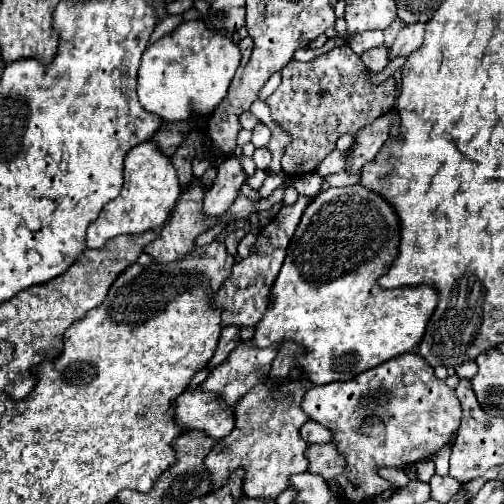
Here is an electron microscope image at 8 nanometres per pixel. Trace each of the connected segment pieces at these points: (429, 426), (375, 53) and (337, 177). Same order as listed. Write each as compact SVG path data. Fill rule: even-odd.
M412 351L394 357L376 369L360 373L350 381L336 381L334 385L308 389L302 399L302 409L312 421L318 421L334 433L332 443L346 457L346 469L340 479L336 477L328 481L328 485L356 503L380 495L384 489L392 487L388 481L378 477L380 467L404 469L424 457L432 457L438 449L448 445L460 425L462 415L454 389L434 375L434 367L428 365L424 357ZM380 411L386 425L384 435L378 439L362 435L358 429L362 421L366 417L378 417Z
M380 45L380 47L368 49L368 51L362 55L362 61L364 61L364 65L366 65L372 73L382 71L382 69L390 63L390 57L388 57L388 47L386 47L386 45Z
M341 172L338 174L328 175L324 178L324 186L326 189L328 187L346 187L359 183L361 178L361 172L352 173L352 172Z

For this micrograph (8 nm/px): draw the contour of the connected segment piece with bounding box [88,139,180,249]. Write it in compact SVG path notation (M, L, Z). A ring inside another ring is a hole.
M144 141L128 151L124 159L124 187L122 193L110 201L100 217L88 227L88 249L100 249L108 239L124 233L144 233L150 229L160 229L176 199L180 195L180 183L172 161L158 149L156 141Z

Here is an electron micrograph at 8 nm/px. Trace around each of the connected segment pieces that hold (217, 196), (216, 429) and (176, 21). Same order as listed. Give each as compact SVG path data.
M228 157L220 165L214 183L208 187L208 191L204 195L204 213L208 217L222 217L230 209L234 199L238 197L238 191L240 191L240 185L244 183L244 179L246 179L246 175L244 175L244 169L238 163L238 159Z
M190 387L176 401L176 421L186 431L200 429L212 439L222 439L234 429L234 409L220 393Z
M167 15L164 17L155 28L154 32L152 33L147 47L152 45L152 43L156 42L158 39L162 38L164 35L172 32L178 25L181 24L183 17L182 15Z

